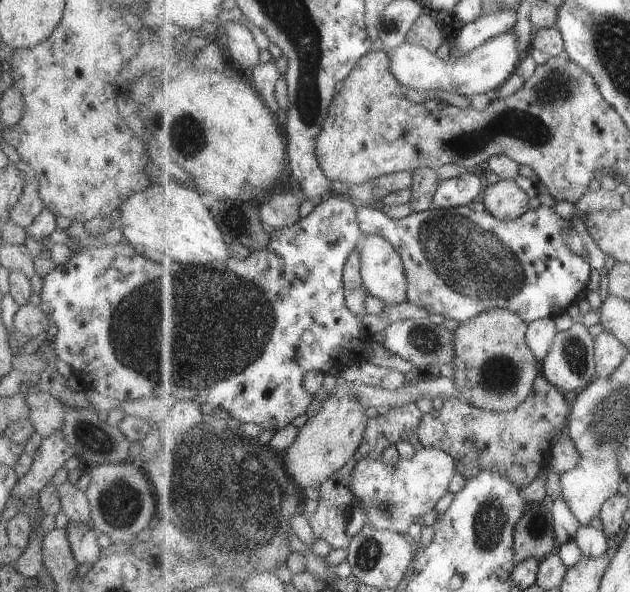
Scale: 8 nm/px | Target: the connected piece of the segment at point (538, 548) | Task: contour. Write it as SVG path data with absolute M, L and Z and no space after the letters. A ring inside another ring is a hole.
M548 502L528 506L517 522L514 547L517 564L531 557L542 561L557 551L554 517Z

